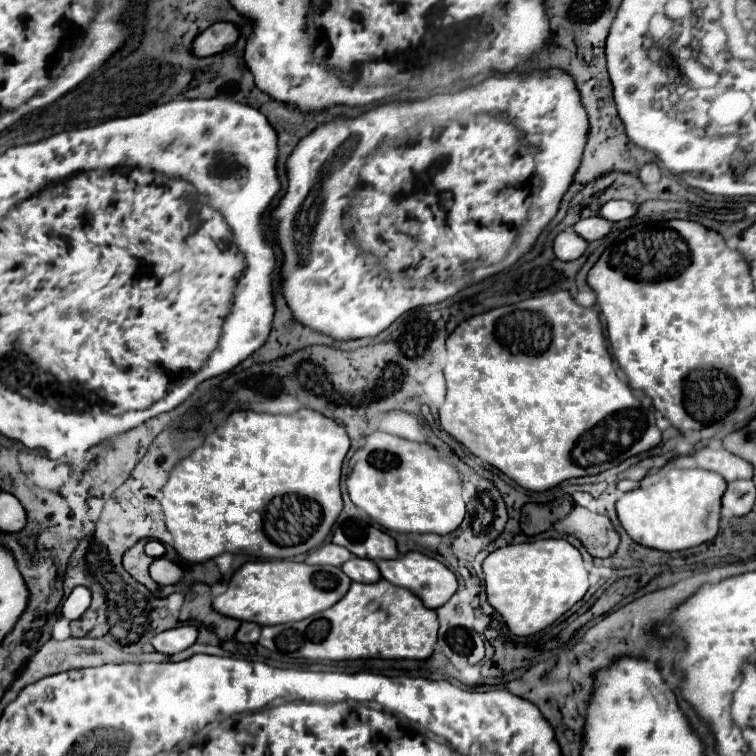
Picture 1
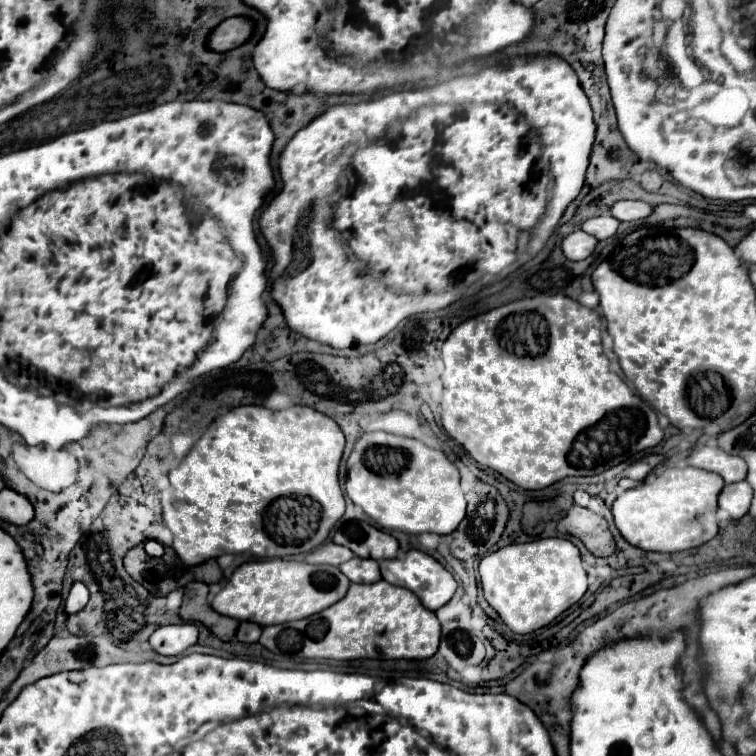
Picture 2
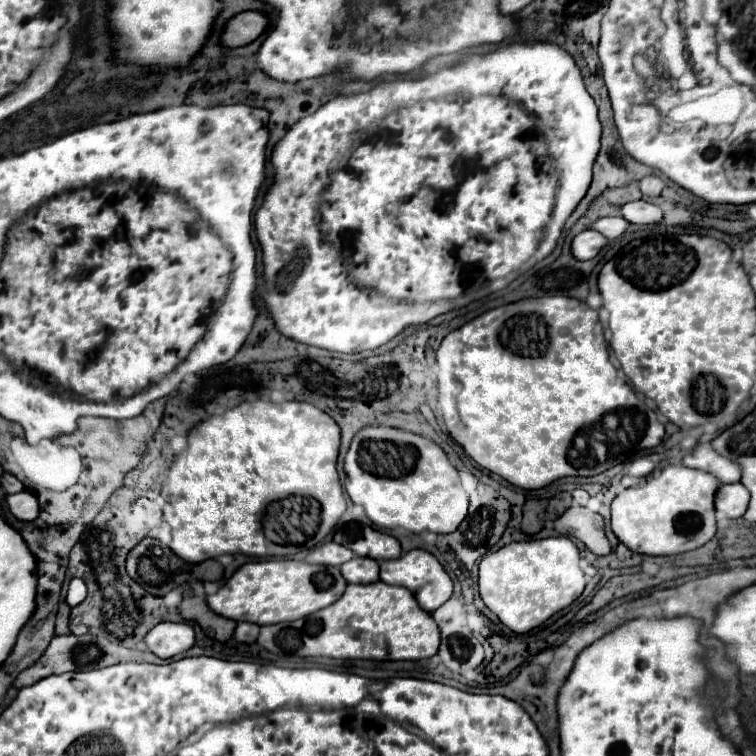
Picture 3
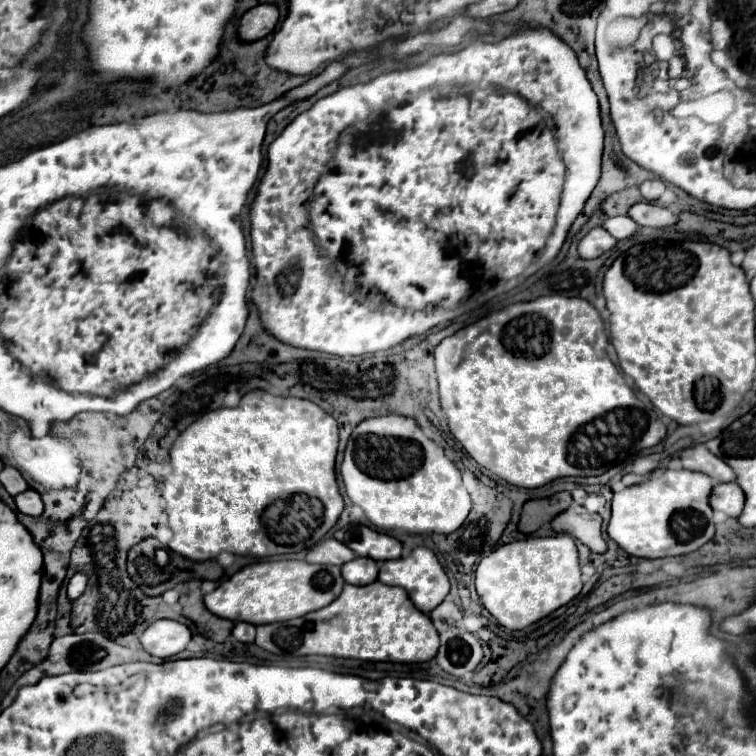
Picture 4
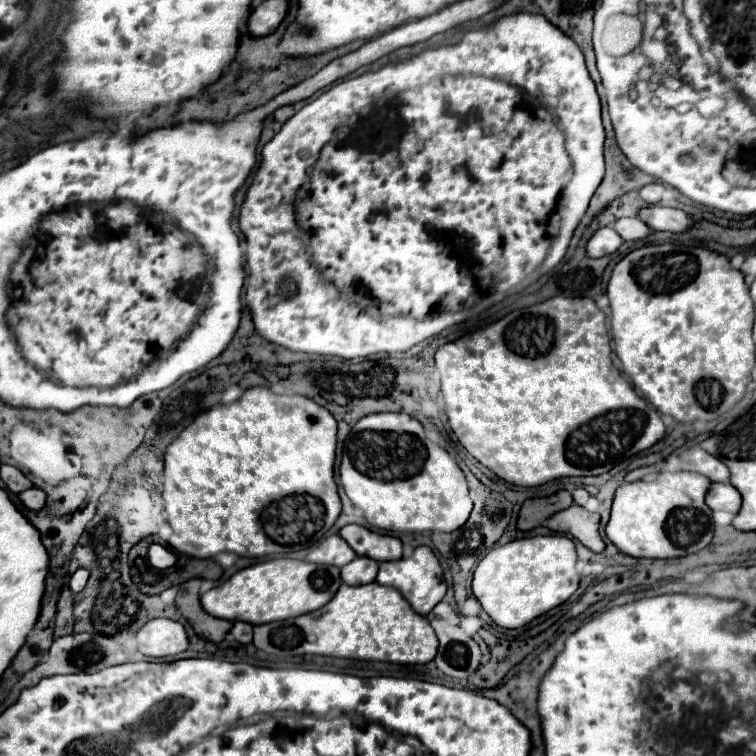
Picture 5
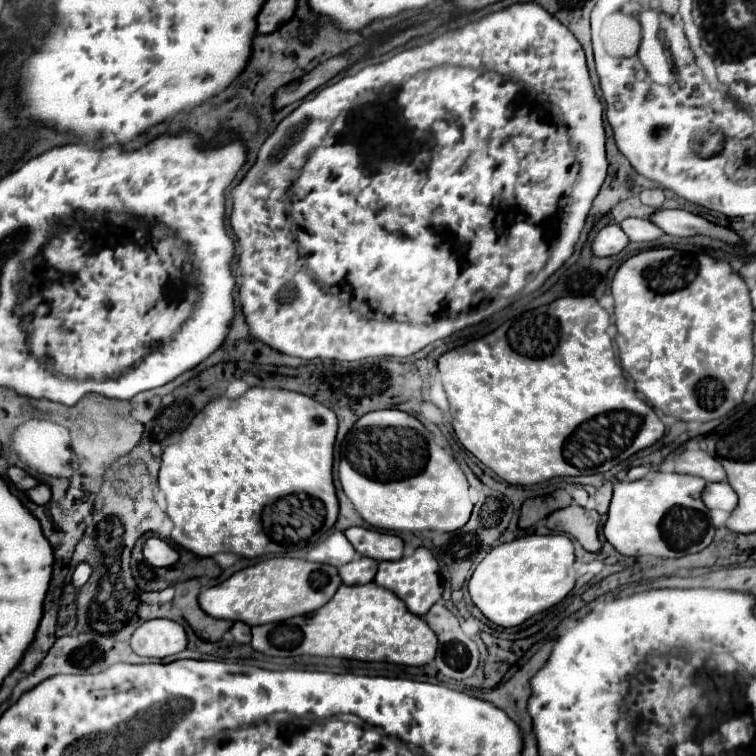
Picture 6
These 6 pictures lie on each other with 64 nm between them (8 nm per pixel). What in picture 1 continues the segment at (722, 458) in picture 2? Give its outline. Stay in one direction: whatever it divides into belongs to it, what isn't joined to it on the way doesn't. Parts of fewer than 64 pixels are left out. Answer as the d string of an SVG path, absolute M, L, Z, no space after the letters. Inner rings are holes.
M702 446L698 452L694 452L694 458L698 462L698 468L722 474L726 478L726 490L728 490L730 482L742 480L742 478L752 478L752 474L754 474L754 466L748 460L734 456L726 448Z

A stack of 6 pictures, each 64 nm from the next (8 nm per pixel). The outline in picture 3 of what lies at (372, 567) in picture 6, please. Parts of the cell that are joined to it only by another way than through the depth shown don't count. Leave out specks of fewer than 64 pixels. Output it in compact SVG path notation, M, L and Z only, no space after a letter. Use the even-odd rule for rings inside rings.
M354 556L346 564L340 566L342 576L352 584L368 584L368 582L378 582L378 562L372 558L360 558Z

